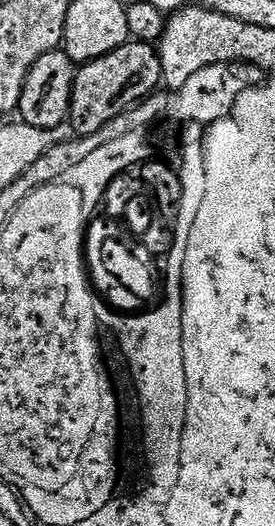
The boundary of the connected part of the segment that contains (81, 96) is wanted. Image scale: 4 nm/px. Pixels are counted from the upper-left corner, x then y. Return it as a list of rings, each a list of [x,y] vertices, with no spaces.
[[[135,40],[125,42],[114,52],[95,58],[93,62],[83,63],[76,71],[68,113],[73,135],[88,137],[98,132],[110,120],[136,107],[148,95],[155,94],[163,76],[157,47]]]

